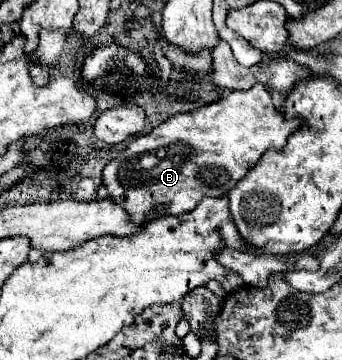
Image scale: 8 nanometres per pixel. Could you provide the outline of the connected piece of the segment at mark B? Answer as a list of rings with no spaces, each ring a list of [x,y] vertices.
[[[256,84],[246,92],[230,92],[228,96],[206,104],[198,110],[186,114],[174,114],[164,124],[154,128],[150,134],[136,136],[128,142],[126,150],[110,160],[102,172],[104,186],[108,190],[108,198],[112,198],[118,206],[122,206],[130,222],[138,224],[150,218],[148,214],[156,210],[160,204],[164,206],[164,214],[178,216],[182,212],[190,212],[196,208],[200,198],[204,196],[224,196],[228,194],[236,182],[260,160],[266,150],[280,150],[286,146],[286,140],[292,132],[298,130],[298,120],[286,120],[270,102],[270,94],[264,86]]]

